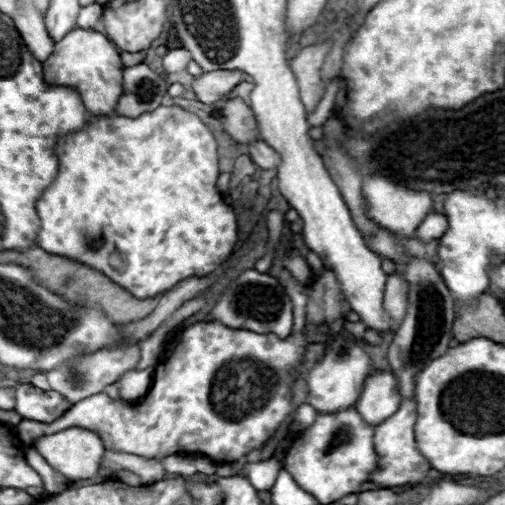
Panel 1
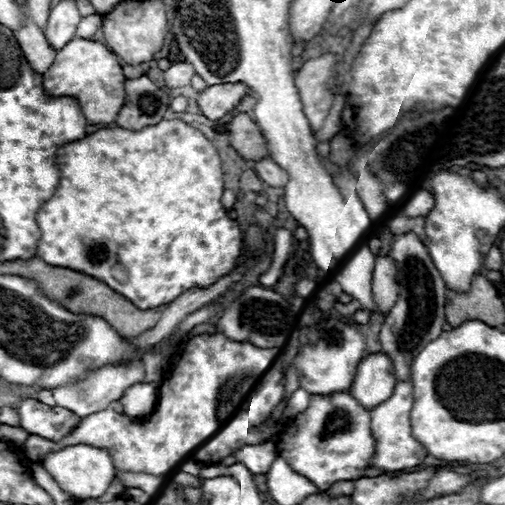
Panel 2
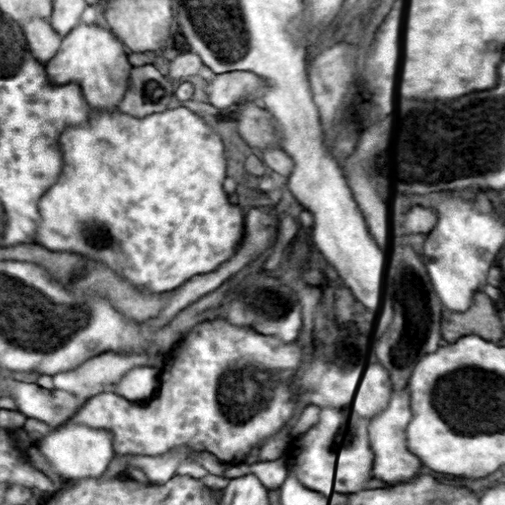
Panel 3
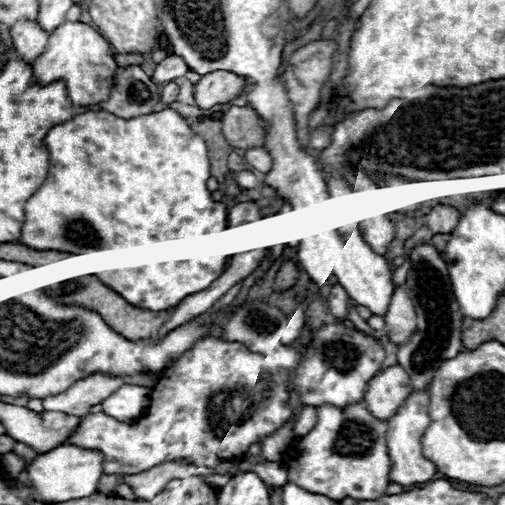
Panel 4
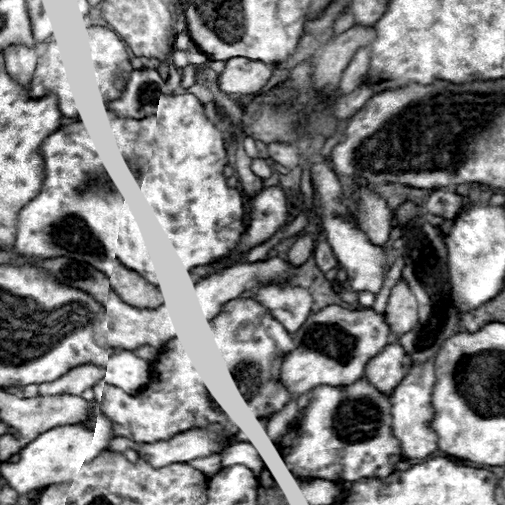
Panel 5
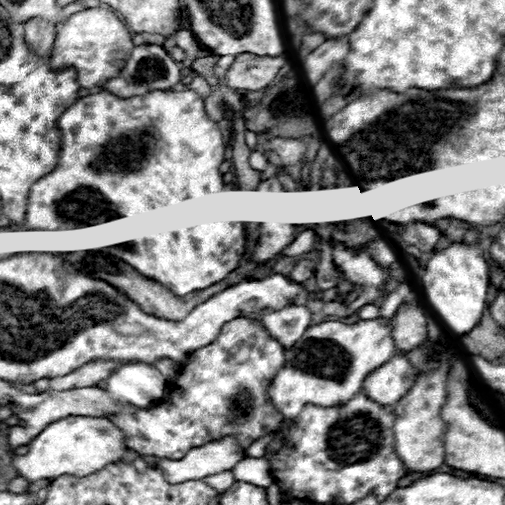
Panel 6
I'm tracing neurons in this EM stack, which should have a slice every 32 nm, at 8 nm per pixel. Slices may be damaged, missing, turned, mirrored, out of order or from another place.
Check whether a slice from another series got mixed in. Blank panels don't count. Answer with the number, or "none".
none

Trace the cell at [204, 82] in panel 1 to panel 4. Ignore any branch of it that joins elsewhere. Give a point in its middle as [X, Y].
[216, 88]

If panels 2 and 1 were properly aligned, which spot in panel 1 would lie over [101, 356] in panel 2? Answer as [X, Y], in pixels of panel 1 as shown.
[96, 341]

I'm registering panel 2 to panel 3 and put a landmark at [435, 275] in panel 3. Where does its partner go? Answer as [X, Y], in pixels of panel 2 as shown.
[437, 257]

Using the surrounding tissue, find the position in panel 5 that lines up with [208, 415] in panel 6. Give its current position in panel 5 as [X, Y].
[191, 401]

